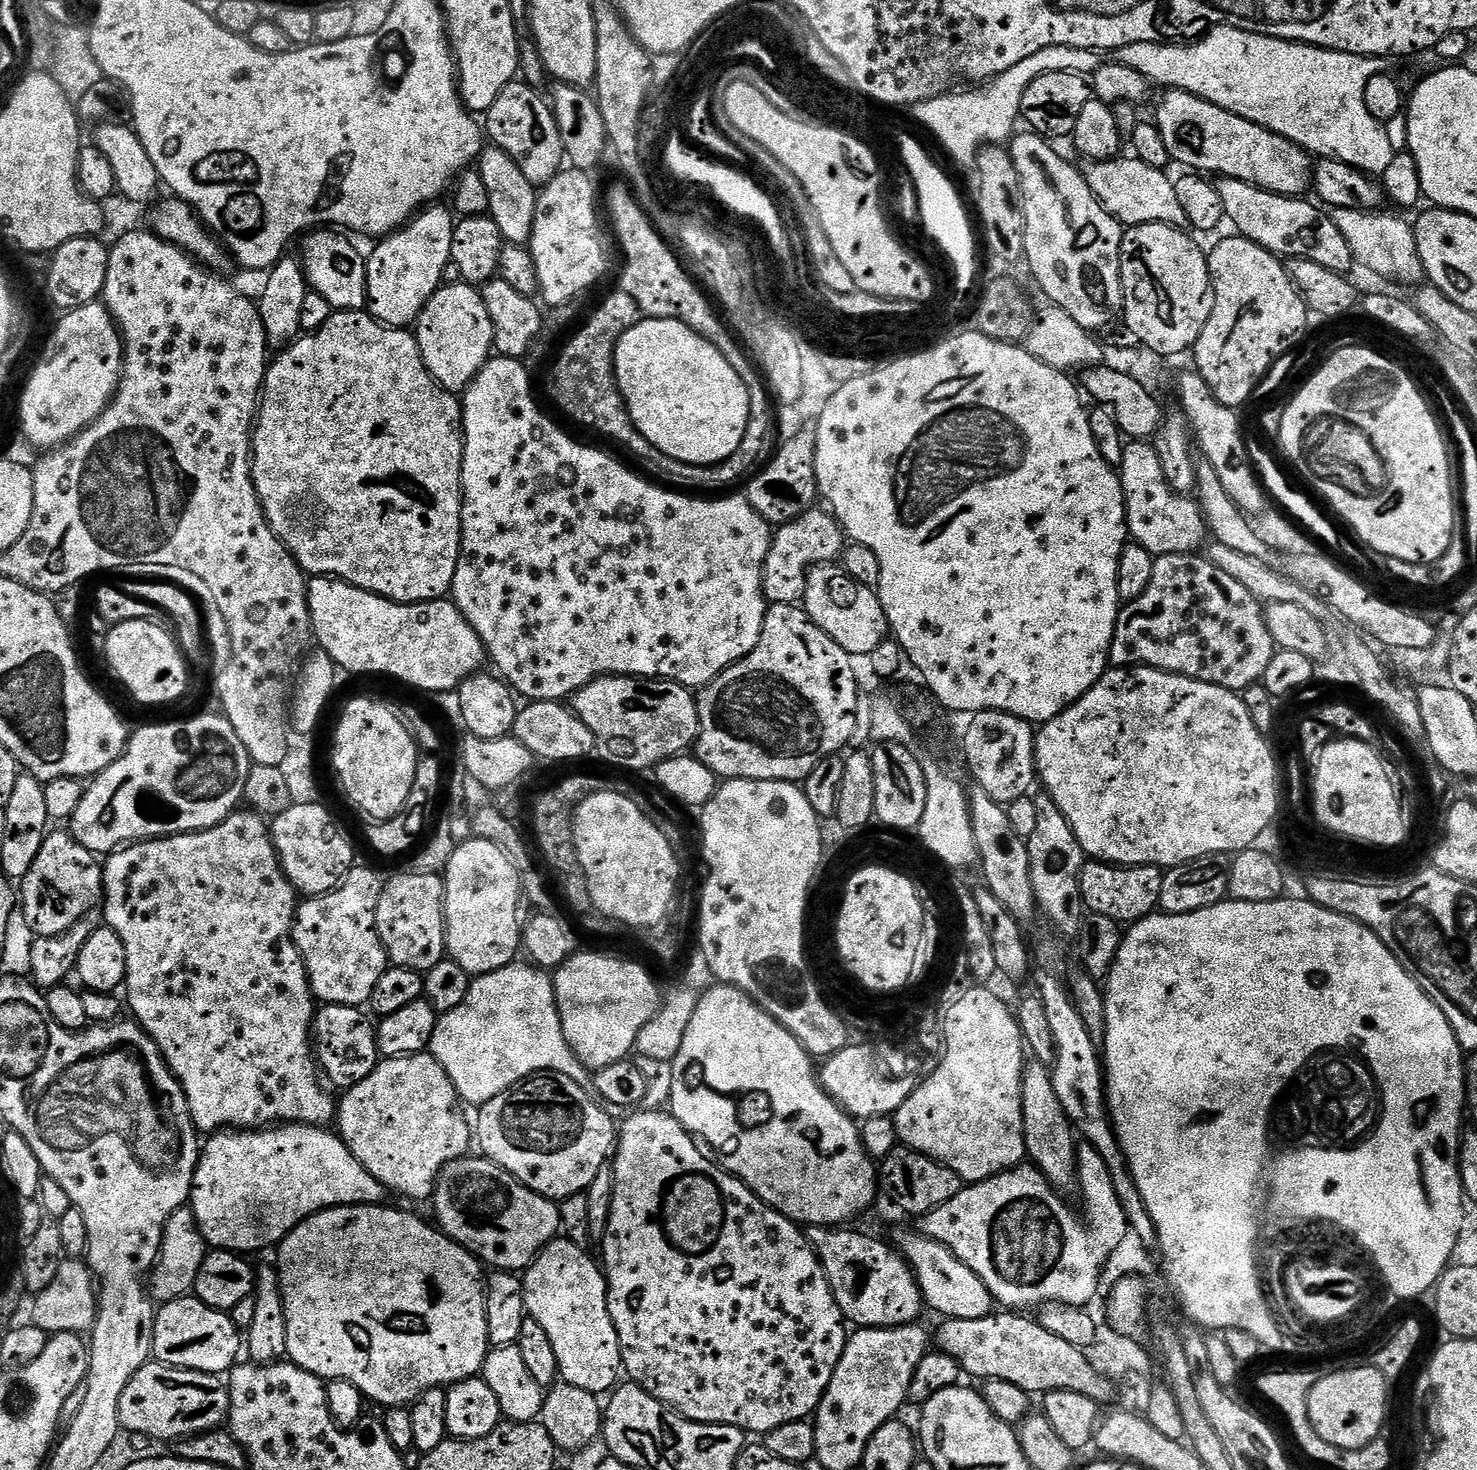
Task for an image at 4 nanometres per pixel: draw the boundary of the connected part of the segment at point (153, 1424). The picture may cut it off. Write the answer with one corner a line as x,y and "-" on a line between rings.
159,1362
144,1364
142,1370
126,1384
118,1404
119,1424
127,1433
144,1433
161,1442
175,1442
188,1439
198,1433
215,1431
227,1419
229,1412
229,1394
225,1381
215,1373
186,1371
180,1368
166,1367

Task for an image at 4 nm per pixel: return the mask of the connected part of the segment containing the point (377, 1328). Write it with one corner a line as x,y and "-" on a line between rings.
358,1204
354,1208
328,1208
324,1212
315,1212
309,1220
303,1220
286,1239
278,1245
280,1251
280,1289
286,1310
286,1346
287,1359
302,1370
329,1380
345,1380
354,1386
369,1401
385,1404
385,1409
400,1410
415,1404
426,1390
431,1388
447,1389
449,1386
470,1380
481,1375
484,1359
487,1358
488,1342
488,1297
486,1295
486,1272
481,1261
468,1249
444,1235
439,1227
427,1224
400,1208
388,1208
378,1204

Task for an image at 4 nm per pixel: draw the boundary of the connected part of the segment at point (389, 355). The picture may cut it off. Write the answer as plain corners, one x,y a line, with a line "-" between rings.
336,310
336,311
333,311
333,313
332,313
332,316
331,316
331,318
329,318
329,319
328,319
328,321
327,321
327,322
325,322
325,324
324,324
324,325
322,325
322,327
321,327
321,328
320,328
320,329
318,329
318,330
317,330
317,332
309,332
309,333
307,333
307,334
304,334
304,335
301,335
301,336
300,336
300,337
299,337
299,338
297,338
297,339
295,339
295,340
293,340
293,341
292,341
292,343
291,343
291,344
289,344
289,345
288,345
288,347
287,347
287,348
285,348
285,349
283,349
283,350
280,350
280,351
277,351
277,352
276,352
276,353
275,353
275,356
274,356
274,359
273,359
273,360
272,360
272,361
271,361
271,363
269,363
269,365
268,365
268,372
267,372
267,374
266,374
266,375
265,375
265,376
264,376
264,390
263,390
263,393
262,393
262,395
261,395
261,397
260,397
260,407
259,407
259,409
258,409
258,415
257,415
257,418
256,418
256,422
255,422
255,425
254,425
254,427
253,427
253,430
252,430
252,481
253,481
253,482
254,482
254,486
255,486
255,487
256,487
256,497
257,497
257,498
259,498
259,499
260,499
260,505
261,505
261,506
262,506
262,510
263,510
263,511
264,511
264,516
265,516
265,517
266,517
266,518
267,518
267,520
268,520
268,526
269,526
269,528
272,528
272,529
273,529
273,530
274,530
274,534
275,534
275,535
276,535
276,536
277,536
277,537
278,537
278,538
279,538
279,540
281,540
281,542
282,542
282,543
284,543
284,545
285,545
285,546
286,546
286,550
287,550
287,551
288,551
288,553
290,553
290,554
291,554
291,556
292,556
292,557
294,557
294,558
295,558
295,560
296,560
296,561
297,561
297,562
299,562
299,563
300,563
300,566
301,566
301,568
303,568
303,569
304,569
304,571
305,571
305,573
308,573
308,574
311,574
311,575
312,575
312,576
330,576
330,577
333,577
333,578
335,578
335,579
337,579
337,580
342,580
342,581
344,581
344,583
345,583
345,584
353,584
353,586
355,586
355,588
361,588
361,589
362,589
362,590
366,590
366,591
367,591
367,592
373,592
373,593
374,593
374,595
376,595
376,596
384,596
384,597
386,597
386,599
388,599
388,600
395,600
395,601
396,601
396,603
398,603
398,604
424,604
424,603
425,603
425,602
426,602
426,601
427,601
427,600
442,600
442,599
445,599
445,597
447,597
447,596
448,596
448,595
449,595
449,593
451,593
451,590
452,590
452,583
453,583
453,582
454,582
454,574
455,574
455,573
456,573
456,567
457,567
457,566
458,566
458,558
459,558
459,557
460,557
460,527
461,527
461,526
462,526
462,510
463,510
463,509
464,509
464,498
463,498
463,495
462,495
462,489
461,489
461,486
460,486
460,471
461,471
461,470
462,470
462,458
463,458
463,457
464,457
464,434
463,434
463,431
462,431
462,404
461,404
461,401
460,401
460,400
459,400
459,399
457,399
457,397
456,397
456,396
455,396
455,395
453,395
453,393
450,393
450,392
447,392
447,390
446,390
446,389
445,389
445,388
443,388
443,387
442,387
442,386
441,386
441,384
439,384
439,382
438,382
438,381
436,381
436,380
435,380
435,379
434,379
434,377
432,377
432,375
430,375
430,374
429,374
429,373
428,373
428,371
427,371
427,370
426,370
426,366
425,366
425,365
424,365
424,363
423,363
423,362
422,362
422,354
421,354
421,353
420,353
420,347
419,347
419,346
418,346
418,342
417,342
417,341
416,341
416,337
415,337
415,335
413,335
413,333
412,333
412,332
411,332
411,331
409,331
409,329
407,329
407,328
390,328
390,327
388,327
388,325
386,325
386,324
381,324
381,323
380,323
380,321
378,321
378,320
373,320
373,319
372,319
372,317
371,317
371,315
369,315
369,313
368,313
368,312
367,312
367,311
364,311
364,310
361,310
361,311
358,311
358,312
341,312
341,311
339,311
339,310

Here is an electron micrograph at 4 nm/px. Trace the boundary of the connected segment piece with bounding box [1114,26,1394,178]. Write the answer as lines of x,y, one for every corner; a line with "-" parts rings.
1216,26
1199,37
1189,48
1180,42
1134,42
1114,53
1115,63
1130,66
1146,77
1149,85
1161,84
1161,89
1177,88
1194,94
1227,112
1238,114
1263,128
1269,128
1316,158
1337,160
1367,172
1373,178
1383,177
1394,155
1385,125
1366,110
1366,82
1381,75
1381,61
1375,56
1359,56
1315,48
1313,44
1298,44
1295,40
1279,40
1241,28

